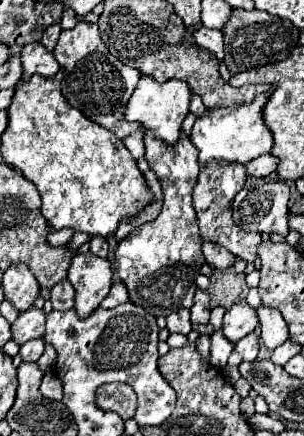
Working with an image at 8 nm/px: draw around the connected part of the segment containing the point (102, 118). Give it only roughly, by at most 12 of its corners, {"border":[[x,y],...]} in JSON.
{"border":[[97,24],[63,30],[61,92],[119,138],[141,74],[107,50]]}

